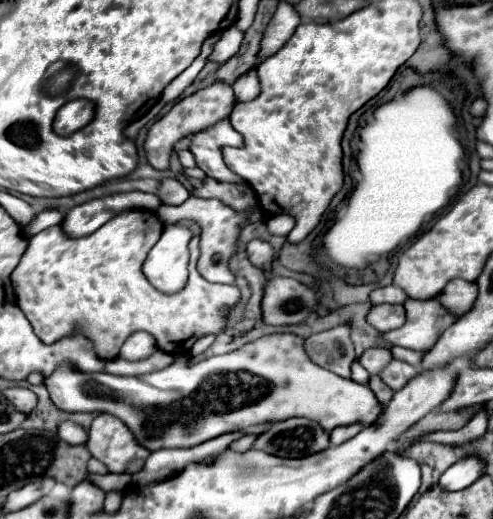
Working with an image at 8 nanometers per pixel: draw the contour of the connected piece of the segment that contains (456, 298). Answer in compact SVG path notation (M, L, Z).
M461 278L449 280L449 284L441 290L441 304L455 314L455 318L465 316L465 312L477 300L477 286Z

